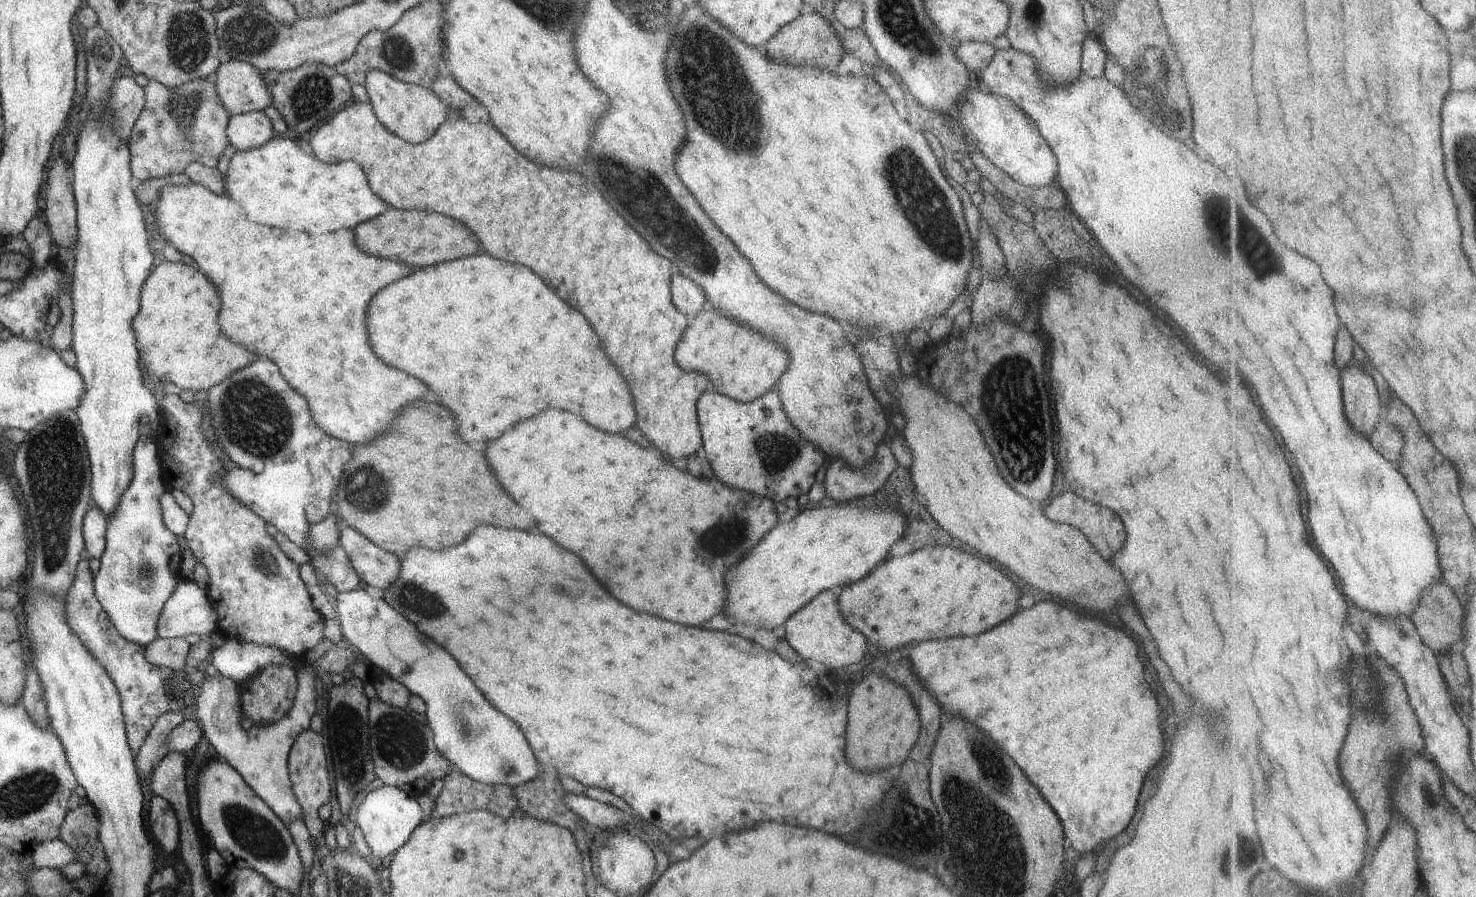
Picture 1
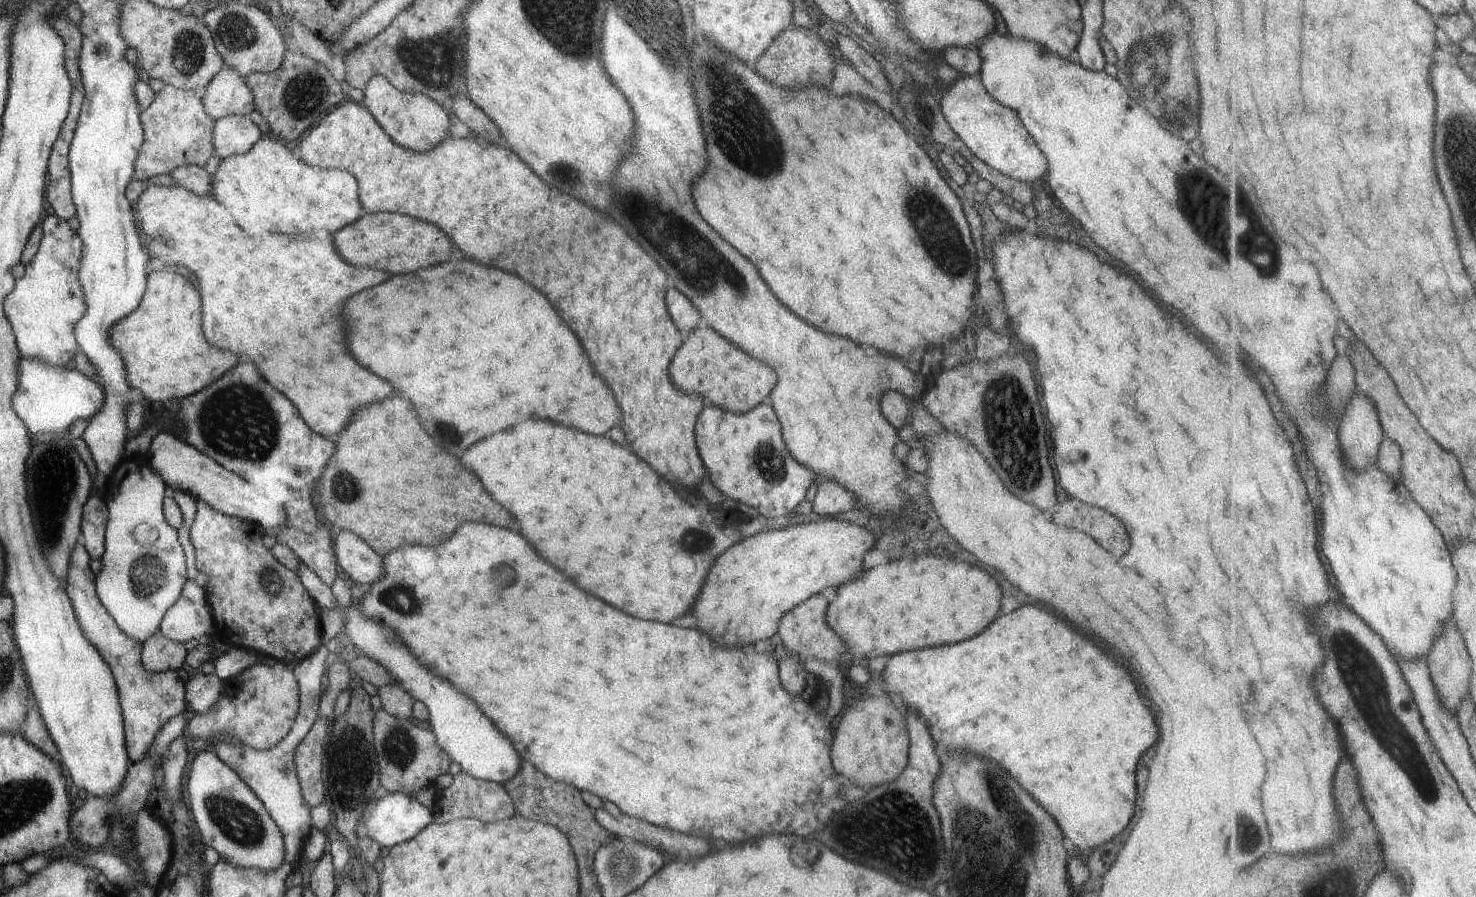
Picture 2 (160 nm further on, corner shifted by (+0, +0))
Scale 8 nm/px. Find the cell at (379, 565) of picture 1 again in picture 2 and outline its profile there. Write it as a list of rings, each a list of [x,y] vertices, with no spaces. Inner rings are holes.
[[[342,529],[334,540],[336,563],[353,583],[372,585],[384,576],[382,558],[358,534]]]

